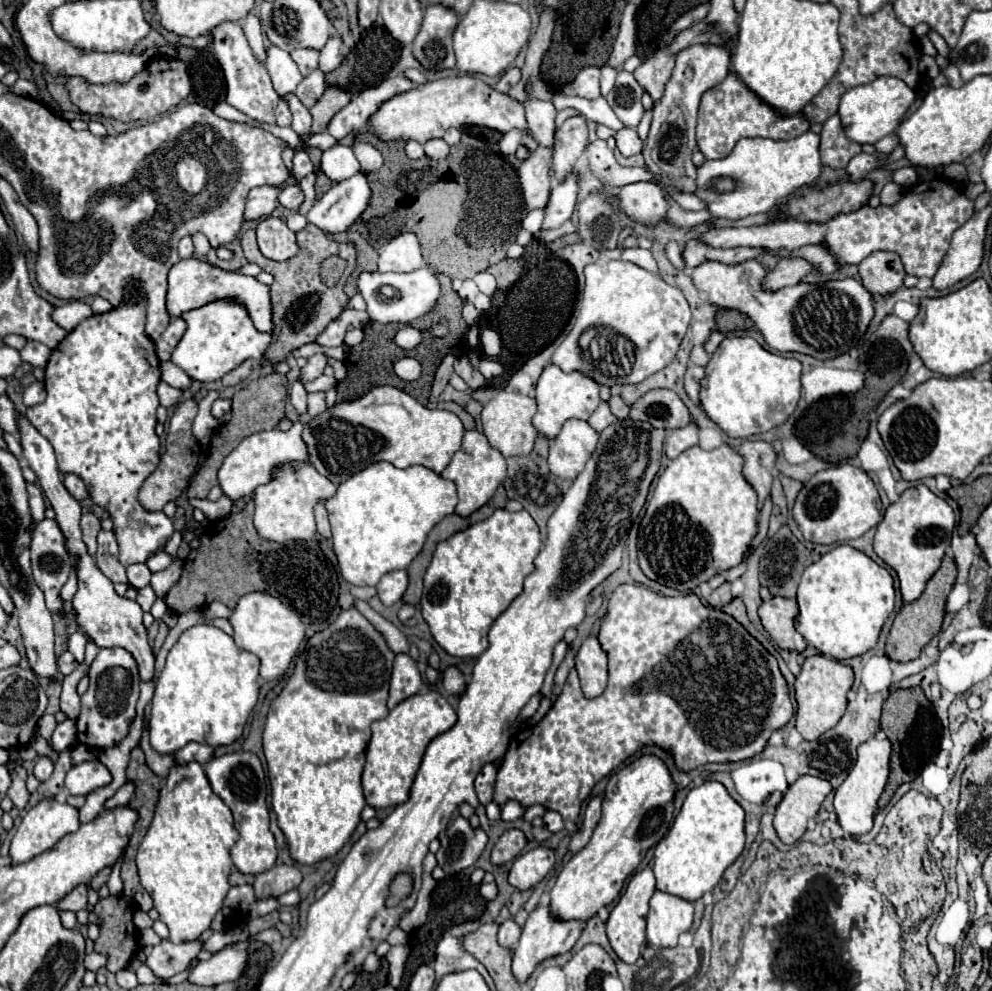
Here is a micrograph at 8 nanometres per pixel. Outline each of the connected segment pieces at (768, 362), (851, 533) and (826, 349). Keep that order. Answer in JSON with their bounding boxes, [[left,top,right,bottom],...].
[[701,337,801,437],[793,465,883,545],[691,261,873,359]]

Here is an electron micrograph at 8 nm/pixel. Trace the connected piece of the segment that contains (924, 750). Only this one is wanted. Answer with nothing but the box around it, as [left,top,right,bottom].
[879,687,937,807]

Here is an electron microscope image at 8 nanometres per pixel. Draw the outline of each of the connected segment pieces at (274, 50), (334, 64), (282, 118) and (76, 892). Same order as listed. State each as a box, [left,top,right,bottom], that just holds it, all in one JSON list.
[[267,47,303,95],[319,35,343,73],[275,101,291,127],[59,885,87,911]]

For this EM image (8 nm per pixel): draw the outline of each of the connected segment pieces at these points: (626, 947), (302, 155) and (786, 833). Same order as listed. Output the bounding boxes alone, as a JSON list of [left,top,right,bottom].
[[607,867,655,963],[291,151,313,181],[775,775,831,843]]

